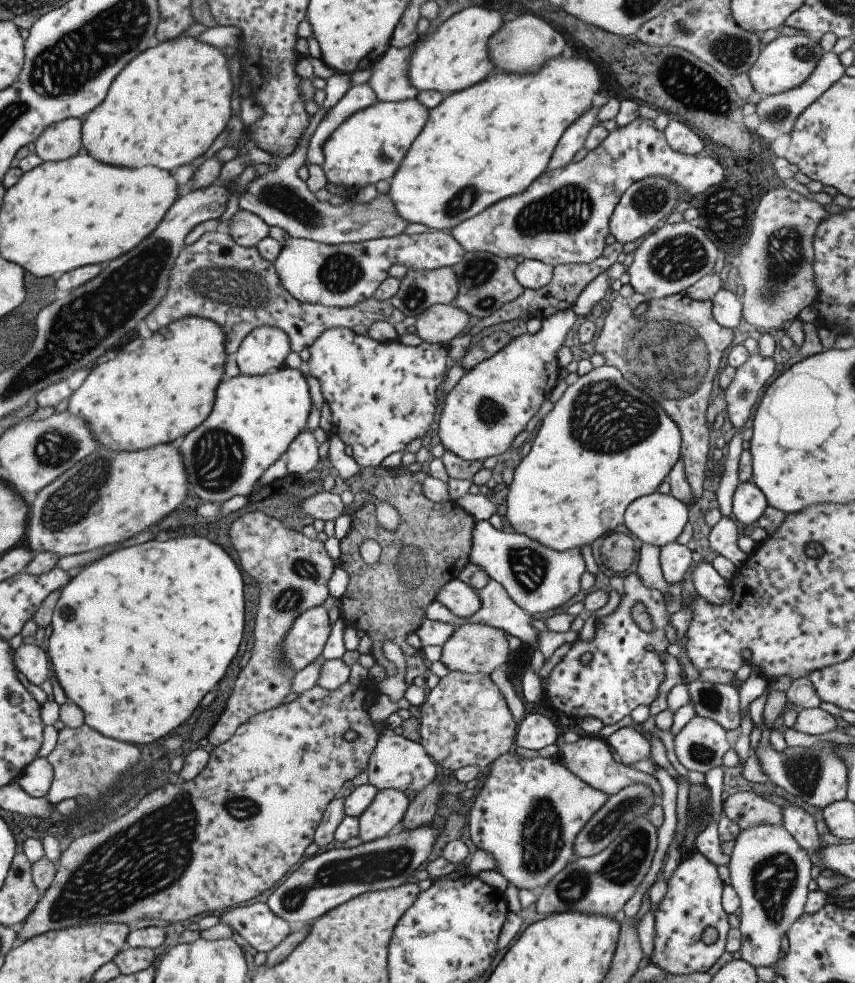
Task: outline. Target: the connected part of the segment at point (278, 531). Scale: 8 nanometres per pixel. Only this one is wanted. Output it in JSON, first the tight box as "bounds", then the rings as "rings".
{"bounds":[206,511,335,746],"rings":[[[260,511],[247,512],[233,520],[228,531],[231,548],[237,553],[241,570],[260,584],[251,655],[239,671],[233,690],[221,714],[210,728],[206,739],[219,746],[233,736],[235,729],[254,714],[276,707],[289,694],[293,670],[285,666],[281,642],[291,622],[303,611],[323,604],[329,595],[327,580],[335,568],[324,543],[309,539],[300,531],[285,528],[279,519]]]}

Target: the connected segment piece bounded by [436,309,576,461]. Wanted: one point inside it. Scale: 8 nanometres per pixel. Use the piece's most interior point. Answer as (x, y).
(491, 403)

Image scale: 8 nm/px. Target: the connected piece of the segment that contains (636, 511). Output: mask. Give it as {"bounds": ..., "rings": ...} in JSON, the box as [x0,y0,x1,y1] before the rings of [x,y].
{"bounds":[622,491,688,548],"rings":[[[655,491],[631,502],[625,509],[622,524],[633,536],[639,538],[641,543],[661,548],[672,543],[679,536],[688,518],[688,507],[683,502],[675,500],[669,493],[661,494]]]}

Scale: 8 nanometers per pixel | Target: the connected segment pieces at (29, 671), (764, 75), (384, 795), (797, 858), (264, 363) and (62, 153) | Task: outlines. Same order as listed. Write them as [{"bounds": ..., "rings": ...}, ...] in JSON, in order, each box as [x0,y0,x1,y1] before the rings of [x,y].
[{"bounds":[12,643,51,686],"rings":[[[21,643],[12,650],[14,667],[21,672],[31,684],[39,686],[47,680],[51,671],[47,654],[36,644]]]},{"bounds":[747,34,823,96],"rings":[[[805,34],[781,35],[762,45],[755,64],[747,70],[752,90],[765,96],[779,94],[799,86],[813,72],[823,54],[818,41]]]},{"bounds":[358,789,409,842],"rings":[[[395,789],[375,792],[369,806],[358,816],[358,836],[369,842],[385,836],[403,818],[409,804],[405,794]]]},{"bounds":[729,824,815,967],"rings":[[[759,824],[740,830],[734,840],[729,863],[729,884],[739,898],[738,918],[741,946],[739,958],[753,967],[774,967],[780,959],[781,938],[803,914],[815,858],[807,854],[783,826]]]},{"bounds":[232,325,289,376],"rings":[[[263,325],[241,340],[232,358],[240,374],[261,376],[284,366],[289,351],[287,334],[275,326]]]},{"bounds":[33,117,81,161],"rings":[[[69,117],[48,126],[33,143],[42,161],[62,161],[81,148],[81,119]]]}]

